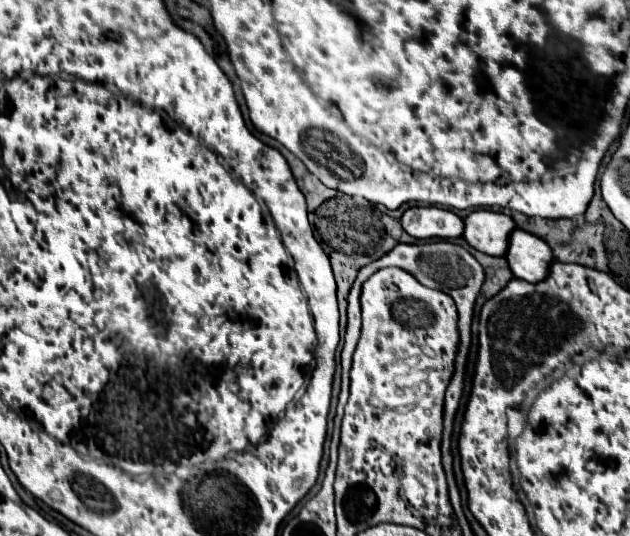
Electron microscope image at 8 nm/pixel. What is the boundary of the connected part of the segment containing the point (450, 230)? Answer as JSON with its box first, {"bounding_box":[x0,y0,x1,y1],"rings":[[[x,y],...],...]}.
{"bounding_box":[402,207,464,239],"rings":[[[412,207],[402,215],[402,227],[414,239],[454,239],[464,233],[464,221],[440,207]]]}

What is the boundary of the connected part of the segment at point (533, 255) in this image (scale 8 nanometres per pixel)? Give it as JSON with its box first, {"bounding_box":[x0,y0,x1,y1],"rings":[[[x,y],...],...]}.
{"bounding_box":[506,229,554,283],"rings":[[[516,229],[510,235],[510,247],[506,251],[506,259],[514,277],[538,283],[544,281],[550,273],[550,265],[554,263],[554,253],[546,241],[540,237]]]}

